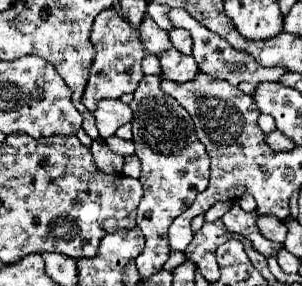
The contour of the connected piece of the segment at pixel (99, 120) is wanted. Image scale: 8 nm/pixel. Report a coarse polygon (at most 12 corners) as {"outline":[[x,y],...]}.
{"outline":[[98,100],[94,110],[100,138],[132,120],[120,100]]}

